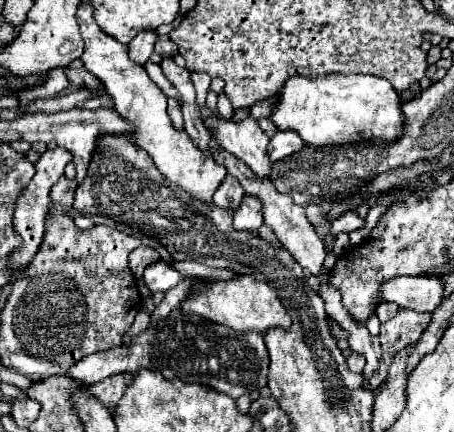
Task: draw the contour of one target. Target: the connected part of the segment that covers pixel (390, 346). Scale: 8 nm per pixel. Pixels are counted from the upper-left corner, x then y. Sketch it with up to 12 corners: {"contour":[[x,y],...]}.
{"contour":[[399,307],[381,325],[383,350],[379,375],[367,389],[387,377],[395,353],[417,341],[427,329],[429,313]]}

